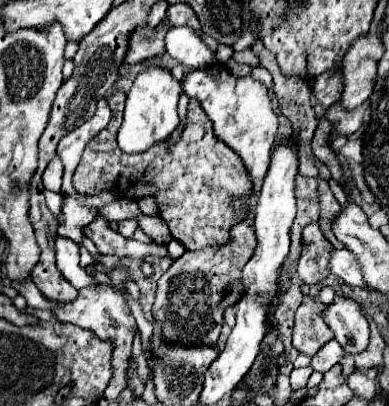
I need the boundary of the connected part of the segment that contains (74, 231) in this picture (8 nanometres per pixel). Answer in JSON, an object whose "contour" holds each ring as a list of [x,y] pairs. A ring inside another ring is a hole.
{"contour":[[[64,197],[62,199],[62,217],[64,219],[58,225],[58,235],[64,235],[80,245],[84,239],[84,229],[96,219],[96,211],[88,209],[86,205],[80,205],[76,197]]]}

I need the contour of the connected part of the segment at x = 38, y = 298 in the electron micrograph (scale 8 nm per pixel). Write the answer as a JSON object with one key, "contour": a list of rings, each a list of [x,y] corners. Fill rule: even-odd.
{"contour":[[[27,279],[24,283],[11,282],[11,285],[26,299],[27,305],[35,309],[52,310],[54,307],[65,305],[65,303],[48,301],[31,279]]]}

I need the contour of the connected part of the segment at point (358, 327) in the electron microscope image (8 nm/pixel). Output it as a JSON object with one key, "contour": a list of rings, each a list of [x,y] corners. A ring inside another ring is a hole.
{"contour":[[[336,297],[334,303],[324,309],[324,321],[330,325],[346,353],[356,355],[368,347],[368,321],[356,301]]]}

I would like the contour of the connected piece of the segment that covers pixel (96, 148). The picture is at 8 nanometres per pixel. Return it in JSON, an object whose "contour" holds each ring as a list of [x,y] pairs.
{"contour":[[[116,91],[106,101],[112,109],[112,121],[88,143],[88,149],[84,149],[82,161],[74,173],[76,191],[92,195],[112,187],[126,199],[142,199],[152,195],[158,203],[158,215],[168,223],[172,237],[180,241],[186,251],[228,245],[232,225],[248,219],[248,211],[232,207],[232,199],[248,197],[248,193],[252,193],[252,181],[240,157],[236,157],[236,153],[214,135],[212,123],[204,115],[200,103],[190,99],[186,119],[182,121],[182,135],[178,143],[168,143],[168,151],[166,141],[160,141],[160,145],[154,145],[140,155],[128,155],[120,151],[116,143],[126,95]]]}

